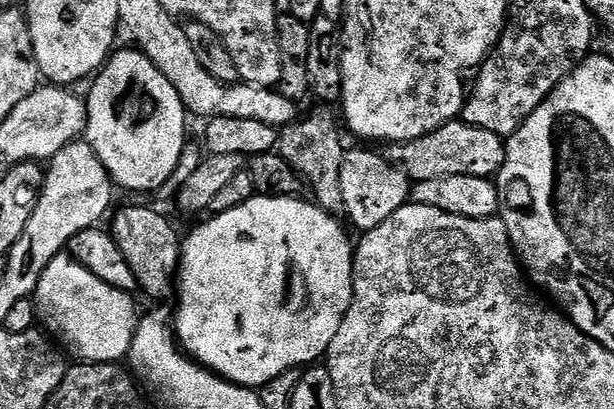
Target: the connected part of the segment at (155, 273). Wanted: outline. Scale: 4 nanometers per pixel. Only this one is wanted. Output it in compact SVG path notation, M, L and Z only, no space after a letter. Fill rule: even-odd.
M127 205L124 209L116 208L110 218L109 232L121 247L121 255L129 262L135 276L138 292L152 297L152 302L159 303L162 297L172 296L173 286L179 271L179 254L181 252L181 233L171 226L171 221L163 213L150 209L147 205Z

